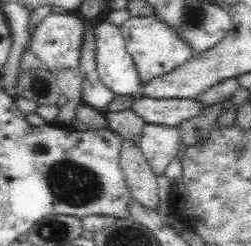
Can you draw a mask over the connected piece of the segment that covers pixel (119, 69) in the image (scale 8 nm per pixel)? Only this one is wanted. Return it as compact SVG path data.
M104 21L95 27L95 61L99 79L118 96L137 94L140 77L126 48L122 29Z

